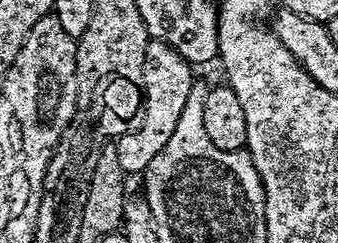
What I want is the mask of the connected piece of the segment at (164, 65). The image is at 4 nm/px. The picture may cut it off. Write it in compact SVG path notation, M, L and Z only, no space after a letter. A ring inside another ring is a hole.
M150 40L145 47L145 65L141 75L143 111L133 131L117 137L115 141L119 166L123 166L126 174L144 173L145 168L151 166L151 158L155 158L155 154L167 146L171 134L175 134L175 126L179 126L179 114L183 114L183 106L187 106L187 98L195 83L193 72L190 64L171 46Z

